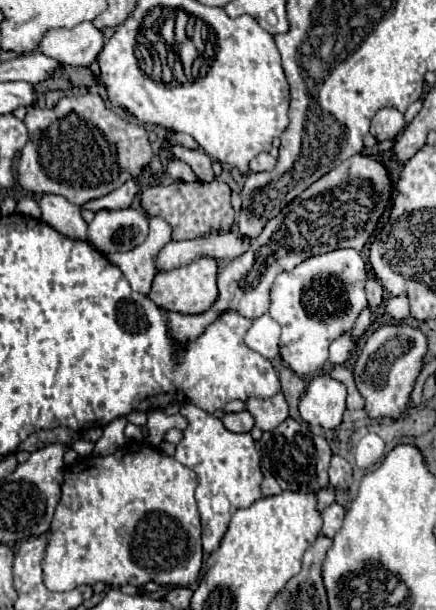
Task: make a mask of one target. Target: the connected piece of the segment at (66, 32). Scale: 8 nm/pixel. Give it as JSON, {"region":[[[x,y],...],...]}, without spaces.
{"region":[[[81,22],[75,28],[47,30],[35,52],[57,58],[69,66],[89,66],[103,48],[103,32],[91,22]]]}

